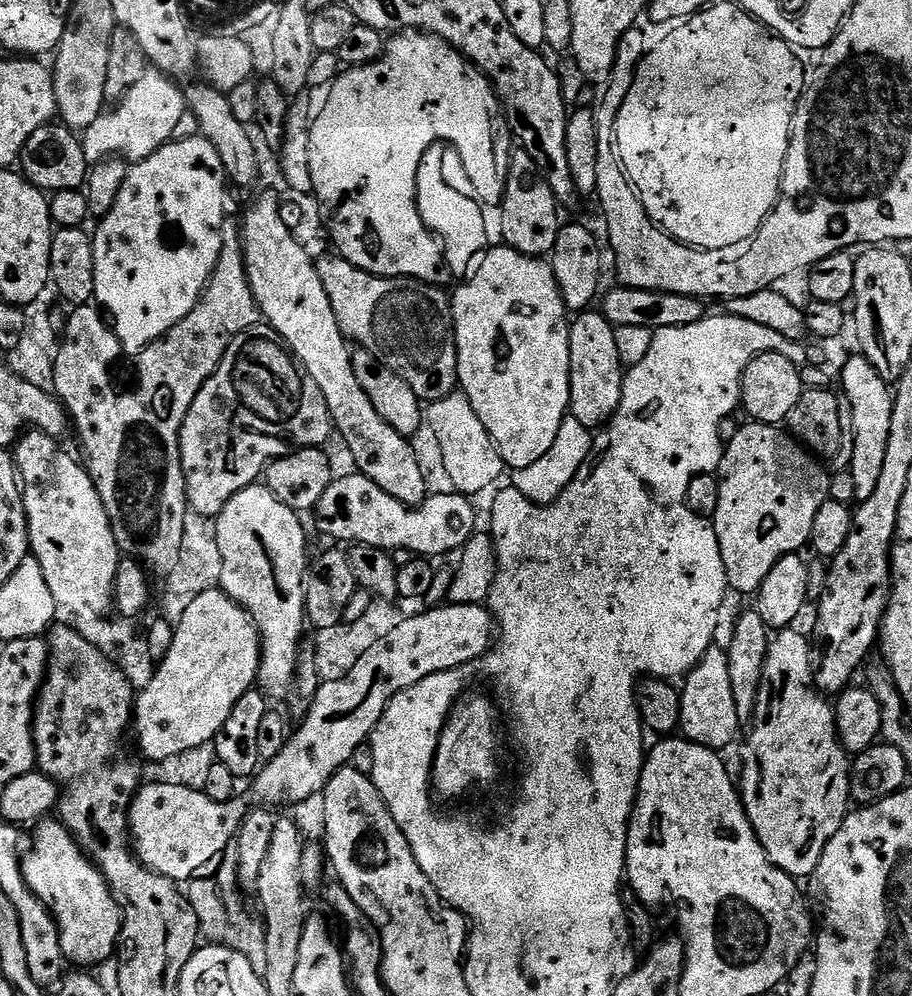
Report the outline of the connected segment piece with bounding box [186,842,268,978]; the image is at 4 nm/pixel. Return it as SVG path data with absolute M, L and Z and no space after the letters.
M234 842L228 844L223 855L220 857L219 864L220 866L214 878L208 878L206 880L200 880L204 878L193 879L186 888L188 903L191 905L192 909L195 912L199 933L203 937L204 935L209 936L209 938L211 939L209 941L213 945L219 946L221 948L232 949L236 953L242 954L242 956L245 957L248 962L250 962L250 966L252 966L254 969L254 974L258 974L259 977L264 978L267 973L268 965L263 919L258 916L254 918L251 910L248 908L244 900L243 894L245 895L245 893L242 891L242 886L239 882L239 872L237 870L237 846Z

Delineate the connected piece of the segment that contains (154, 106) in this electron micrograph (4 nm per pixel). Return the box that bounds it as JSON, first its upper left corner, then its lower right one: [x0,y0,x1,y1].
[82,71,186,162]

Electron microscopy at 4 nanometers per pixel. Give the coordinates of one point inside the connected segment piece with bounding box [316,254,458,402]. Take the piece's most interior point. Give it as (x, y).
(408, 324)

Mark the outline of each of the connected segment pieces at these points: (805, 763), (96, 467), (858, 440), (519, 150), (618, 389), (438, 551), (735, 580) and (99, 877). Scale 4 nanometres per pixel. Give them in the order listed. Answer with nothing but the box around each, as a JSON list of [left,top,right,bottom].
[[738,630,850,878],[53,218,261,577],[840,354,892,501],[500,147,562,257],[570,310,626,430],[314,474,477,558],[711,422,830,594],[22,818,122,970]]

